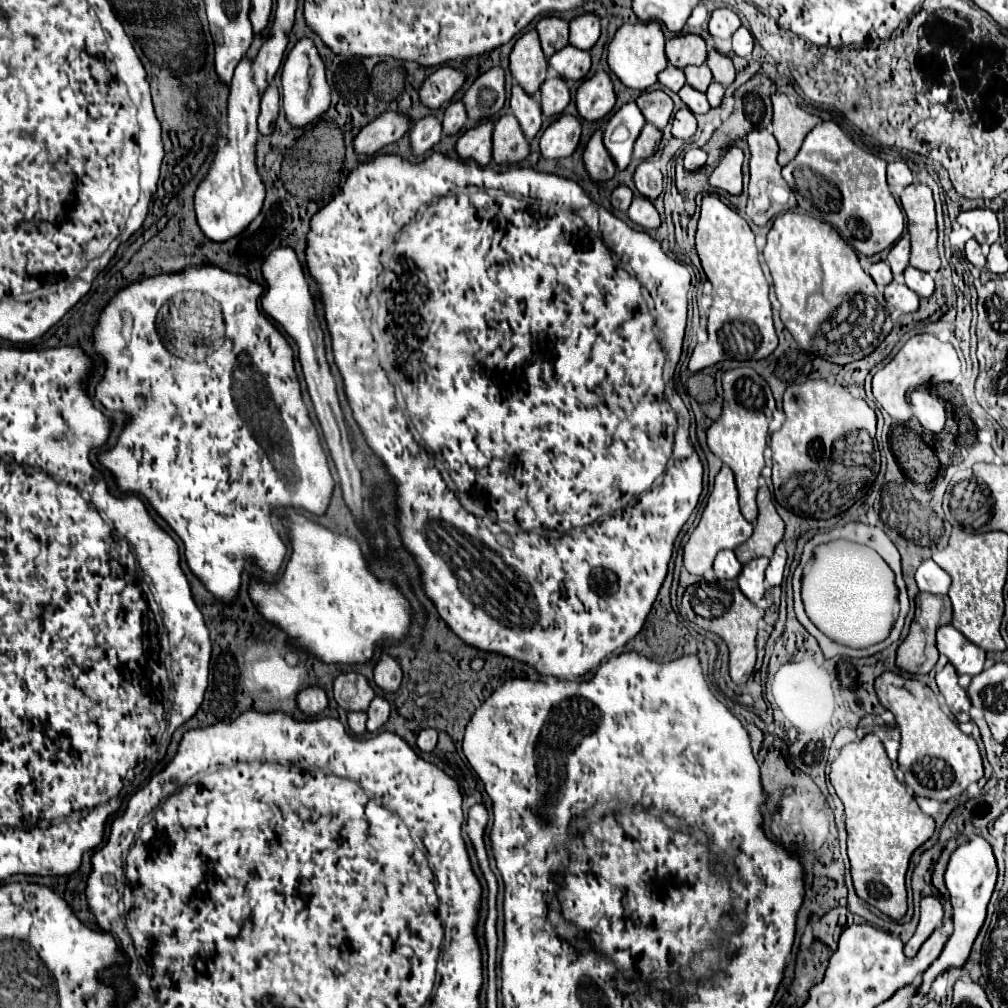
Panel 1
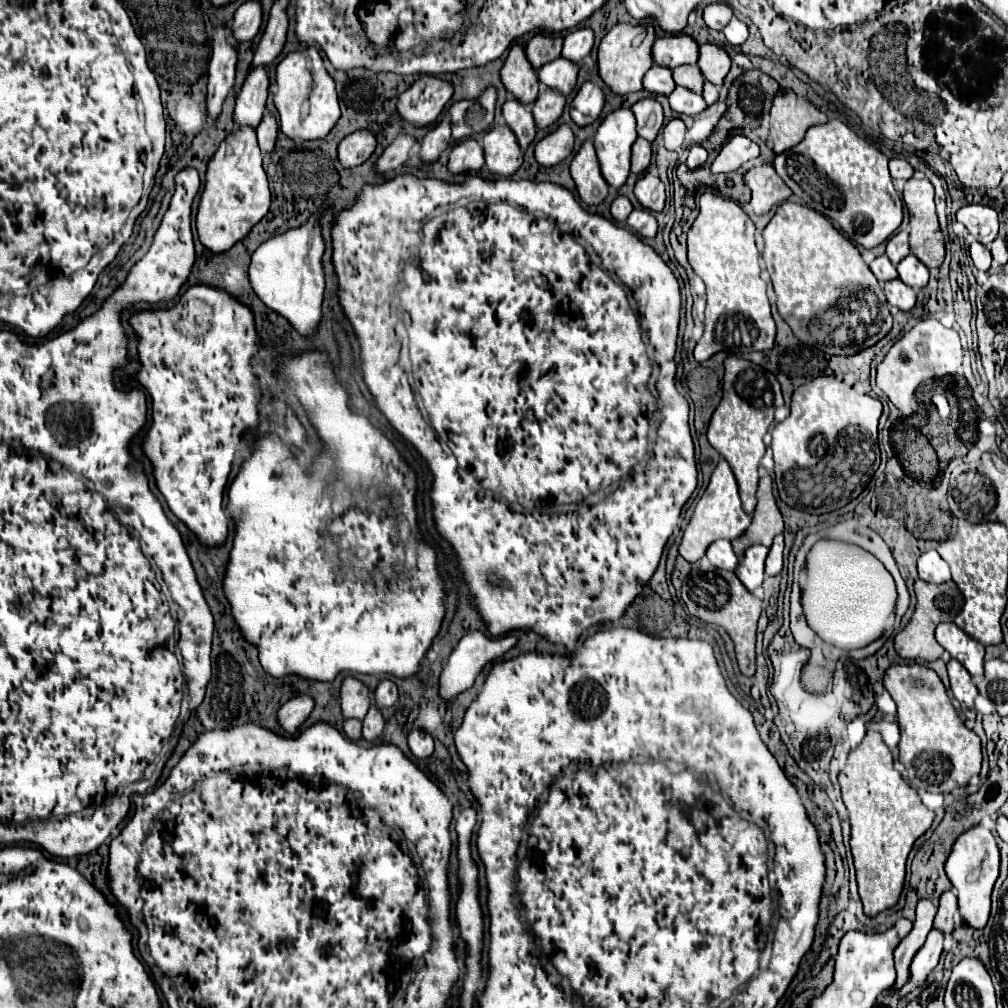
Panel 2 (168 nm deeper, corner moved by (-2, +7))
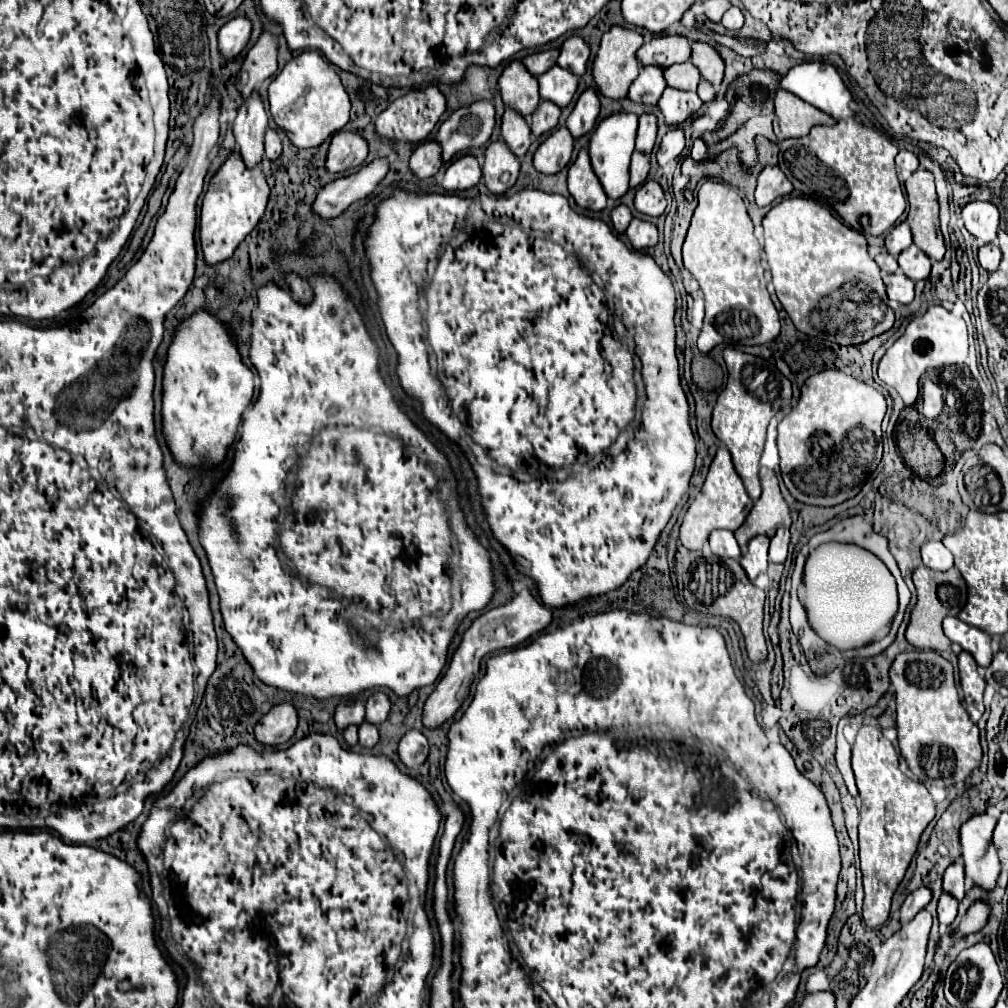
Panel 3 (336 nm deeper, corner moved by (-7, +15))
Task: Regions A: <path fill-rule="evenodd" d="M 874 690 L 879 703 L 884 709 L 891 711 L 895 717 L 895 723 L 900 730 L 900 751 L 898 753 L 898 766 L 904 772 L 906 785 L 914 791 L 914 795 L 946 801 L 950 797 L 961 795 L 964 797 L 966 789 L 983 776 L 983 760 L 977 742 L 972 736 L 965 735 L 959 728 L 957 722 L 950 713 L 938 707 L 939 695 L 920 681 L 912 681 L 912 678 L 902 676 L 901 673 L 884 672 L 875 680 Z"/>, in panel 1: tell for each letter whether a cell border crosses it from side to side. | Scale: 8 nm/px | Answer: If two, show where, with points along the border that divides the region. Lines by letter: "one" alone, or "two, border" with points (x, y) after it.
A: one

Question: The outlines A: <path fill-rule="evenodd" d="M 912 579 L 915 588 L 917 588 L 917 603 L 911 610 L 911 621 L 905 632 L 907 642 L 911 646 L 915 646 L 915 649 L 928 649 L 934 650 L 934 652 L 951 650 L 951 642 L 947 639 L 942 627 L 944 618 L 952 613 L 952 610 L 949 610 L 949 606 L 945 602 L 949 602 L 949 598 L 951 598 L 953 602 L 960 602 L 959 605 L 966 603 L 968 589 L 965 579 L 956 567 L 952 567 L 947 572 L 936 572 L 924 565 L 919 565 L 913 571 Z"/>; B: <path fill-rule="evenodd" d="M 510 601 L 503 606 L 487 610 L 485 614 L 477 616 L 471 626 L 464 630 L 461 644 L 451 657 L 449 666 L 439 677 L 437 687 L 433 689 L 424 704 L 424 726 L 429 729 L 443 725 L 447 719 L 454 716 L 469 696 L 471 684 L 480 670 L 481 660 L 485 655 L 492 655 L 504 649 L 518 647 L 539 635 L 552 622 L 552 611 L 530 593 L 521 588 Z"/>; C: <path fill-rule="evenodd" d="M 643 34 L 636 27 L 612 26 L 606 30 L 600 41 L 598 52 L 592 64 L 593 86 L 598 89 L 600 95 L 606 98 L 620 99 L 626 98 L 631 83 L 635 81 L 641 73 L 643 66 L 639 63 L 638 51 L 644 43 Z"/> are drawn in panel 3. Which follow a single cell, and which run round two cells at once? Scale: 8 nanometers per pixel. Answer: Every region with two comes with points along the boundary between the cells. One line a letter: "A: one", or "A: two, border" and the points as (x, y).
A: one
B: one
C: one

